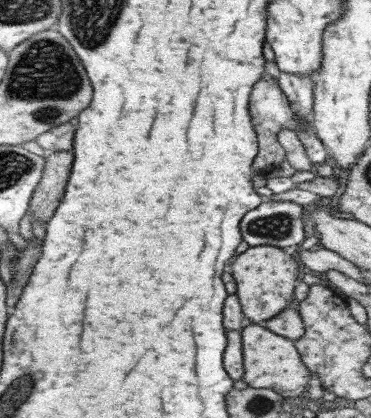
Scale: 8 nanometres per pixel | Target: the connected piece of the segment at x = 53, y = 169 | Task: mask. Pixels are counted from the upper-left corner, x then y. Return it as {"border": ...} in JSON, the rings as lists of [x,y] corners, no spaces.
{"border":[[[71,150],[47,154],[44,180],[29,210],[33,214],[32,221],[49,222],[55,217],[68,191],[75,163],[76,153]]]}

